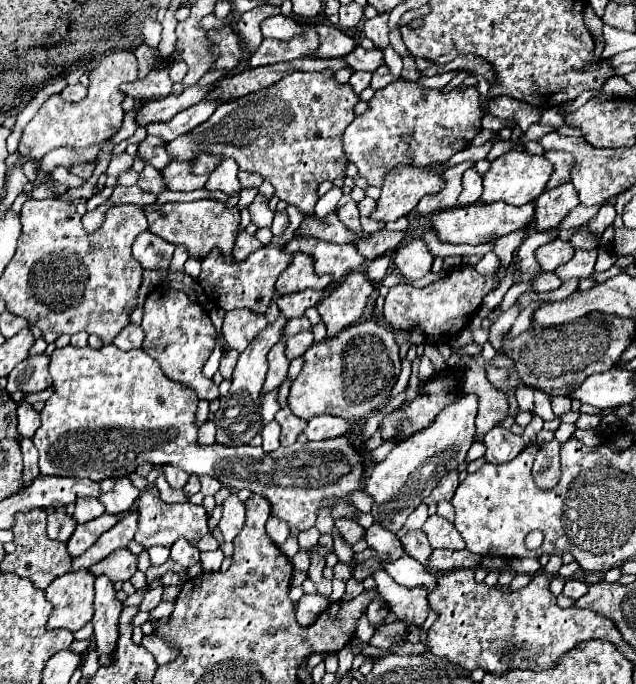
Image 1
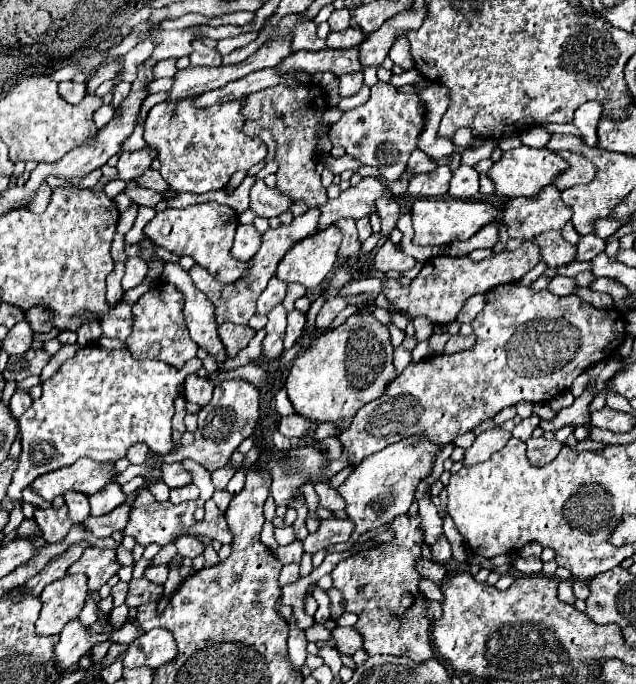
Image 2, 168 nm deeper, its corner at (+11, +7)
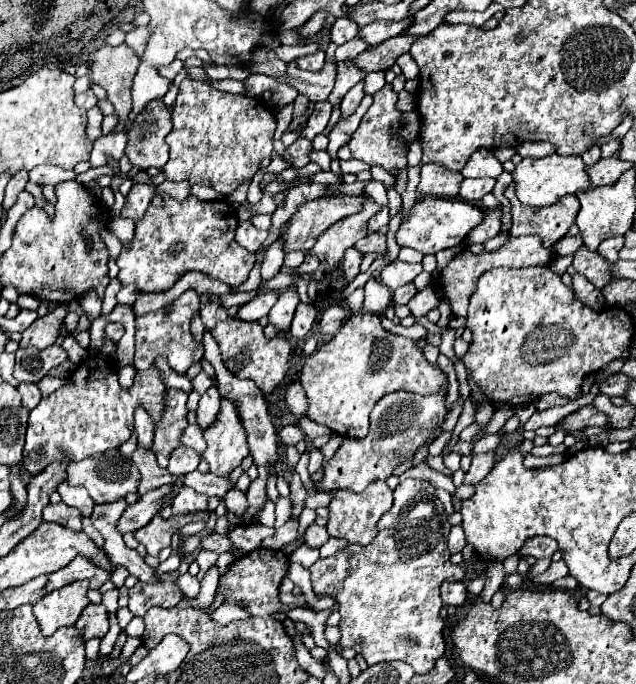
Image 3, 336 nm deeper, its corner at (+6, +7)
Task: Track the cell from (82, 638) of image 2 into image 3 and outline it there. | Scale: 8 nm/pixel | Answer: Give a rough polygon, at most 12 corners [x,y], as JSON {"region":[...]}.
{"region":[[88,604],[76,622],[82,642],[102,638],[110,624],[104,604]]}

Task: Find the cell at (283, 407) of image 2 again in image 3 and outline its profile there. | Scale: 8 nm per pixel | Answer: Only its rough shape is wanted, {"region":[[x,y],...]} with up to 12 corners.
{"region":[[308,416],[298,418],[306,438],[334,436],[332,430],[312,422]]}

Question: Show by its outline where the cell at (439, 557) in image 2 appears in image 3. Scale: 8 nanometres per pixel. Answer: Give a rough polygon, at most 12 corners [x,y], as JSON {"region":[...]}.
{"region":[[452,526],[448,550],[452,554],[466,546],[462,526]]}

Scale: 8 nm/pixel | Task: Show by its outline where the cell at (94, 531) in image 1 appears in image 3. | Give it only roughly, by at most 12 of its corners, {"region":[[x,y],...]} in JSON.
{"region":[[172,486],[142,494],[124,510],[116,530],[136,532],[160,512]]}

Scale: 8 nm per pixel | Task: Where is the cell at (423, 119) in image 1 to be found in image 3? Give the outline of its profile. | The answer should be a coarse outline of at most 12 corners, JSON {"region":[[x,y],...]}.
{"region":[[390,84],[374,94],[348,142],[384,170],[408,168],[408,142]]}

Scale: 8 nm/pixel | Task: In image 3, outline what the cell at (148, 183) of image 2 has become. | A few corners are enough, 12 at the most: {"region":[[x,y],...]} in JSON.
{"region":[[134,184],[120,216],[142,220],[154,196],[152,184]]}

